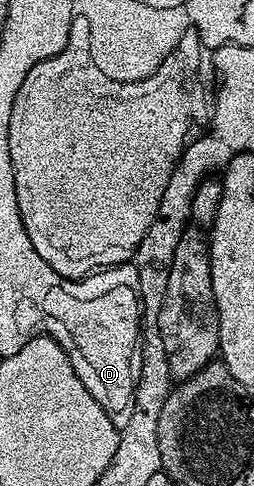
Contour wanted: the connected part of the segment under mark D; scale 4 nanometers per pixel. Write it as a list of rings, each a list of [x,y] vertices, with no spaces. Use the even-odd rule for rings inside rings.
[[[124,265],[109,266],[96,270],[85,278],[53,284],[49,292],[45,292],[43,317],[46,329],[58,338],[61,348],[69,356],[73,372],[77,372],[81,384],[89,388],[89,396],[93,396],[93,400],[97,400],[97,404],[101,404],[101,408],[105,408],[108,414],[122,415],[135,397],[135,389],[141,376],[143,304],[139,301],[139,273],[133,268],[127,269]],[[123,286],[127,286],[127,302],[123,302]]]

